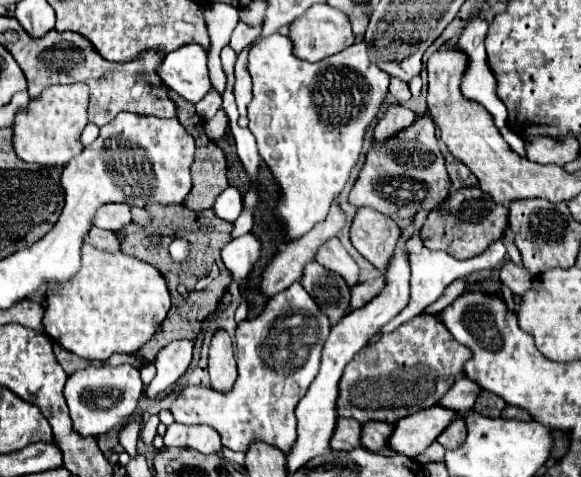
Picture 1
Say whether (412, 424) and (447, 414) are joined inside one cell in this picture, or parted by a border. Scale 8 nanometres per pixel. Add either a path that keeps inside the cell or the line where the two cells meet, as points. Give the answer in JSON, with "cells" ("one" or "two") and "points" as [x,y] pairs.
{"cells":"one","points":[[429,422]]}

